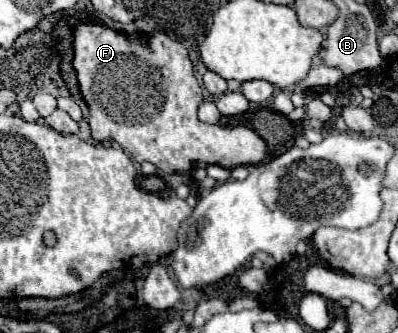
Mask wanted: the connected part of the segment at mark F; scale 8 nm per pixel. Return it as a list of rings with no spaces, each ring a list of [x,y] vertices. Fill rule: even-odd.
[[[81,22],[73,28],[73,70],[77,74],[77,80],[79,80],[79,88],[81,88],[81,94],[83,94],[83,100],[87,102],[87,108],[89,108],[89,126],[91,126],[91,134],[97,142],[103,142],[103,140],[115,140],[117,144],[123,146],[123,150],[135,160],[135,162],[151,162],[157,170],[163,170],[163,172],[169,172],[173,174],[175,170],[189,170],[191,164],[197,164],[197,162],[203,162],[203,164],[219,164],[223,168],[235,168],[235,166],[249,166],[249,164],[259,164],[265,154],[267,154],[267,144],[263,142],[263,138],[259,134],[255,134],[251,128],[245,128],[245,126],[227,126],[222,127],[218,124],[205,124],[197,118],[197,108],[201,104],[201,86],[195,78],[195,72],[193,72],[193,64],[191,64],[191,58],[189,58],[189,50],[169,38],[167,34],[127,34],[127,32],[117,32],[117,30],[111,30],[105,25],[101,25],[95,22]]]

